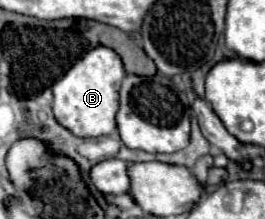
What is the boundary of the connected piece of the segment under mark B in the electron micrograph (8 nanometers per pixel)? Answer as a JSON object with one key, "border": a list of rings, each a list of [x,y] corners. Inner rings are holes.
{"border":[[[106,46],[90,50],[84,58],[74,64],[56,84],[54,84],[54,116],[56,120],[74,132],[76,136],[108,136],[116,132],[116,112],[118,112],[118,92],[122,78],[126,76],[120,56]]]}

